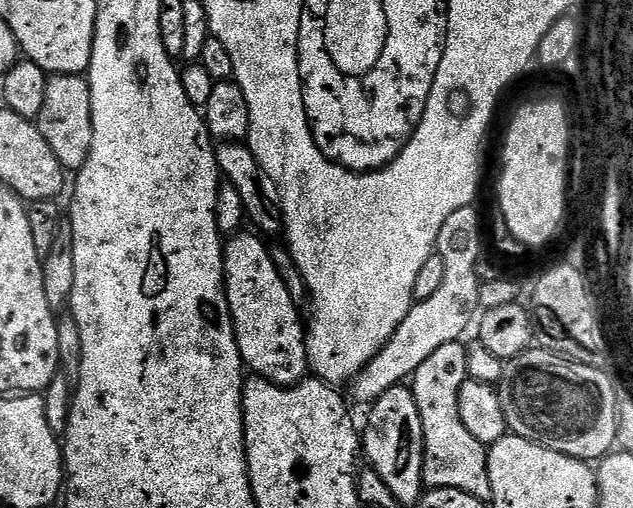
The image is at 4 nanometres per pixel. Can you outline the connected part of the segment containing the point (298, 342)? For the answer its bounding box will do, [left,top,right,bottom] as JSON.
[224,232,310,386]

